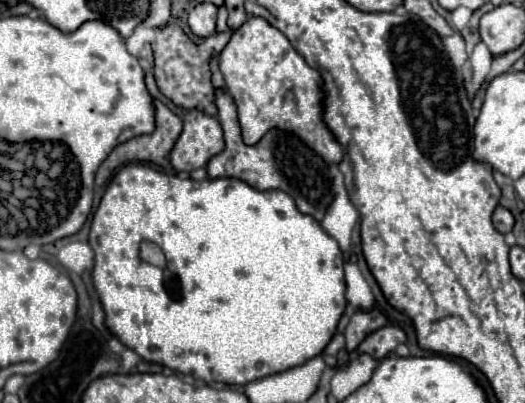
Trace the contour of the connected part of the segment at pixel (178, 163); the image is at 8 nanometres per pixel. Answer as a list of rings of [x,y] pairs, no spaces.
[[[188,110],[184,114],[184,130],[170,152],[170,162],[176,172],[192,172],[204,168],[222,150],[224,138],[218,120],[204,112]]]

